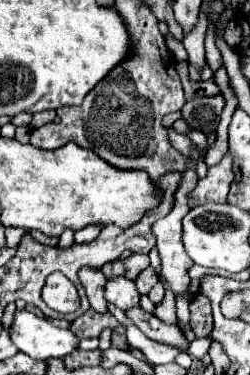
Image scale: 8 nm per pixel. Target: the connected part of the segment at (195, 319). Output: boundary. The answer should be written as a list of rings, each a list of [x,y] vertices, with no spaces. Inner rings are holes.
[[[197,294],[193,304],[189,306],[191,310],[191,330],[195,334],[195,338],[205,338],[211,334],[211,324],[213,324],[213,314],[211,314],[211,302]]]

